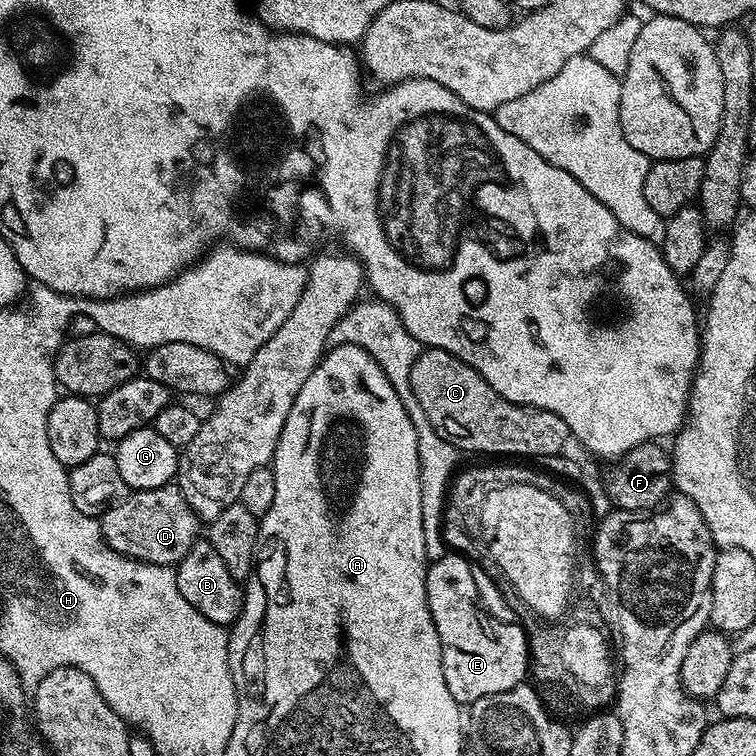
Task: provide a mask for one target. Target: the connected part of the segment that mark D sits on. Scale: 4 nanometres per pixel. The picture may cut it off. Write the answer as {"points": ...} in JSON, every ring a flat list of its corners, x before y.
{"points":[[175,483,163,484,145,492,133,491,118,506,106,509,99,517,99,522,104,541,118,555,147,564,179,564,182,558,186,558,186,550,196,544,202,532,202,522,194,510,190,510]]}

